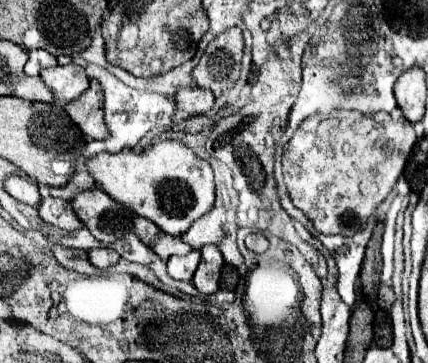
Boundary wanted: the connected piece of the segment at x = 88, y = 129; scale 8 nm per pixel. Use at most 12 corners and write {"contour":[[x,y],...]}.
{"contour":[[91,80],[87,92],[65,106],[89,138],[109,136],[103,90]]}

